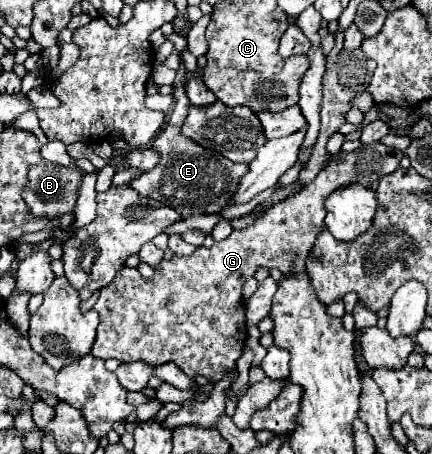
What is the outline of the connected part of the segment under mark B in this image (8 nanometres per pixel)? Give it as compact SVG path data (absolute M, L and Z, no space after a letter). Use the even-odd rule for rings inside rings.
M51 161L31 167L29 183L23 193L29 209L37 217L53 217L57 213L73 213L81 175Z

